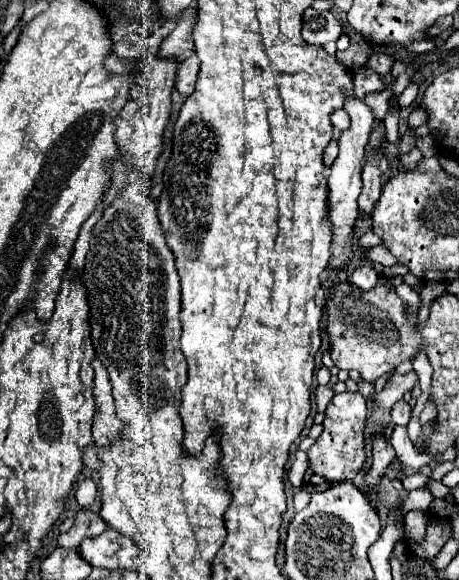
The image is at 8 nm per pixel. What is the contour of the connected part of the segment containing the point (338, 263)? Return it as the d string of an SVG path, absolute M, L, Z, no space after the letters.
M346 96L346 102L344 102L344 110L348 112L350 116L350 128L344 130L338 138L338 144L340 144L340 154L338 158L334 160L334 164L330 166L330 176L328 176L328 190L330 190L330 196L328 196L328 204L330 204L330 220L332 220L332 232L334 232L334 238L332 238L332 260L330 264L334 268L342 268L344 264L350 262L352 258L352 250L350 250L350 240L352 240L352 226L358 218L358 196L360 196L360 190L362 190L362 160L364 160L364 148L370 140L370 132L372 132L372 126L374 126L374 116L372 116L372 110L368 108L368 104L364 100L358 100L356 96Z

